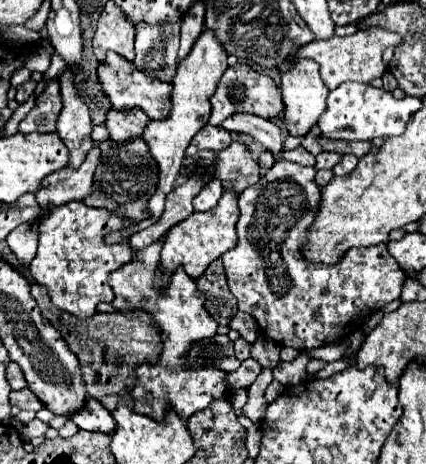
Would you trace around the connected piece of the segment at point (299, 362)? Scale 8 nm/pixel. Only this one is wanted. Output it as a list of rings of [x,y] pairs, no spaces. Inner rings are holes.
[[[300,352],[300,356],[292,362],[280,362],[274,368],[274,378],[284,384],[284,386],[292,386],[298,382],[306,380],[306,364],[310,362],[310,356],[306,352]]]

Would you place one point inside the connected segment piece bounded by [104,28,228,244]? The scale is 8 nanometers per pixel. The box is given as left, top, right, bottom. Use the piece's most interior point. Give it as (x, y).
(197, 76)

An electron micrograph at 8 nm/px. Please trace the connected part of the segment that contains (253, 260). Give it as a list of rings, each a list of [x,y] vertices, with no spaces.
[[[236,114],[230,116],[222,126],[230,132],[252,134],[262,146],[266,146],[266,150],[270,150],[274,156],[280,156],[274,162],[274,166],[266,174],[262,174],[258,184],[246,188],[240,194],[238,198],[240,220],[236,226],[238,242],[232,250],[222,254],[228,286],[238,300],[238,310],[250,314],[258,322],[258,328],[262,330],[264,336],[272,338],[280,346],[292,346],[296,350],[320,348],[324,344],[332,344],[352,334],[362,326],[362,322],[368,318],[370,312],[380,310],[382,306],[400,298],[400,290],[406,280],[406,274],[398,266],[398,262],[388,254],[386,244],[376,244],[368,248],[350,248],[336,264],[312,264],[304,258],[302,248],[308,242],[310,226],[314,222],[314,216],[318,214],[320,186],[314,180],[316,174],[314,168],[300,166],[282,158],[284,152],[280,146],[282,132],[276,124],[258,118],[254,114]]]

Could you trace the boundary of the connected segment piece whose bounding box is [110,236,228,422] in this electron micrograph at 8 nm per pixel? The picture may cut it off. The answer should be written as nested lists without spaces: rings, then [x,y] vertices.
[[[164,236],[156,242],[152,242],[148,248],[142,248],[140,252],[136,252],[136,256],[130,262],[126,262],[122,268],[118,268],[110,274],[110,286],[116,294],[116,300],[112,300],[112,306],[116,310],[142,308],[150,316],[154,316],[158,328],[162,328],[164,350],[162,350],[160,362],[142,364],[136,370],[138,382],[142,384],[142,388],[146,392],[152,394],[154,402],[152,404],[146,404],[146,402],[136,404],[134,406],[136,412],[144,412],[144,414],[152,416],[154,420],[164,420],[166,406],[170,404],[186,422],[188,416],[192,416],[194,412],[208,408],[208,404],[212,400],[228,396],[228,390],[224,386],[226,374],[216,370],[216,368],[194,368],[192,364],[188,364],[184,360],[184,354],[190,348],[190,342],[214,336],[218,324],[204,310],[204,296],[198,292],[194,280],[186,276],[184,268],[176,268],[170,274],[170,280],[168,280],[164,290],[154,288],[154,278],[156,278],[156,272],[160,268],[162,240],[164,240]]]

